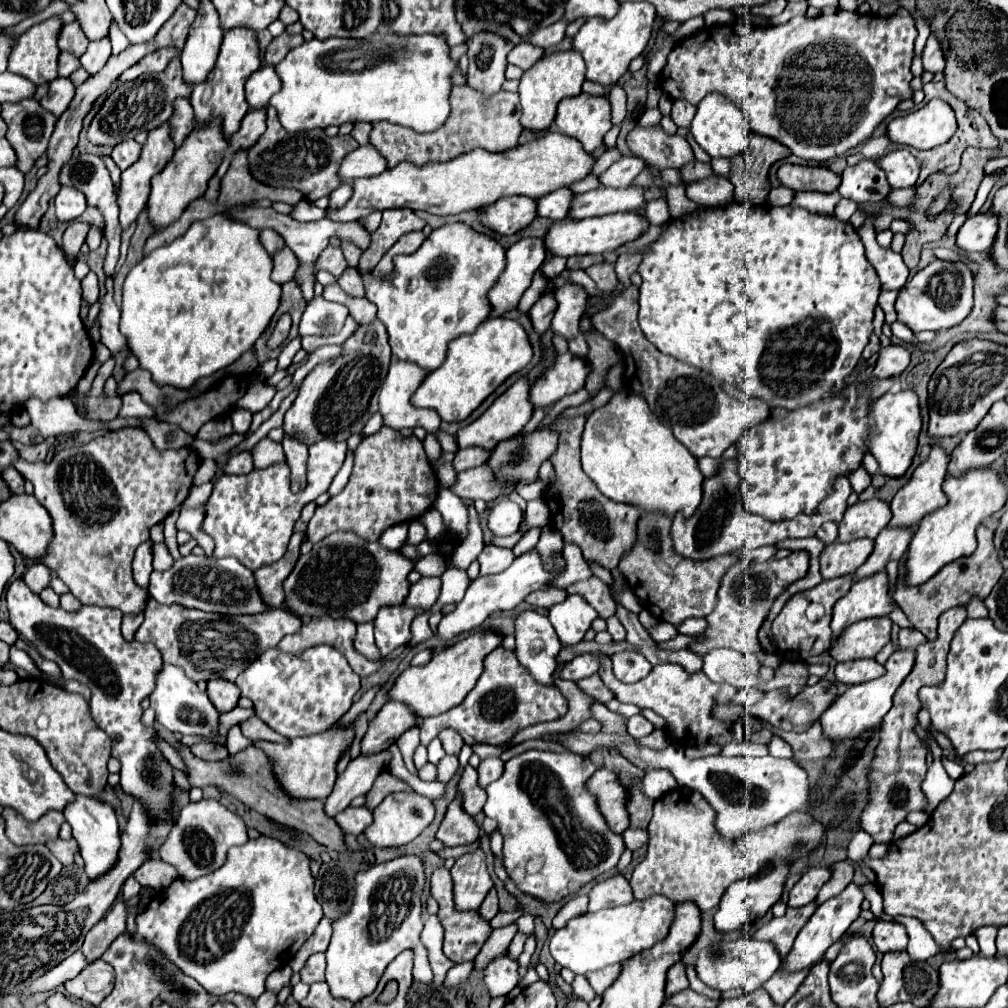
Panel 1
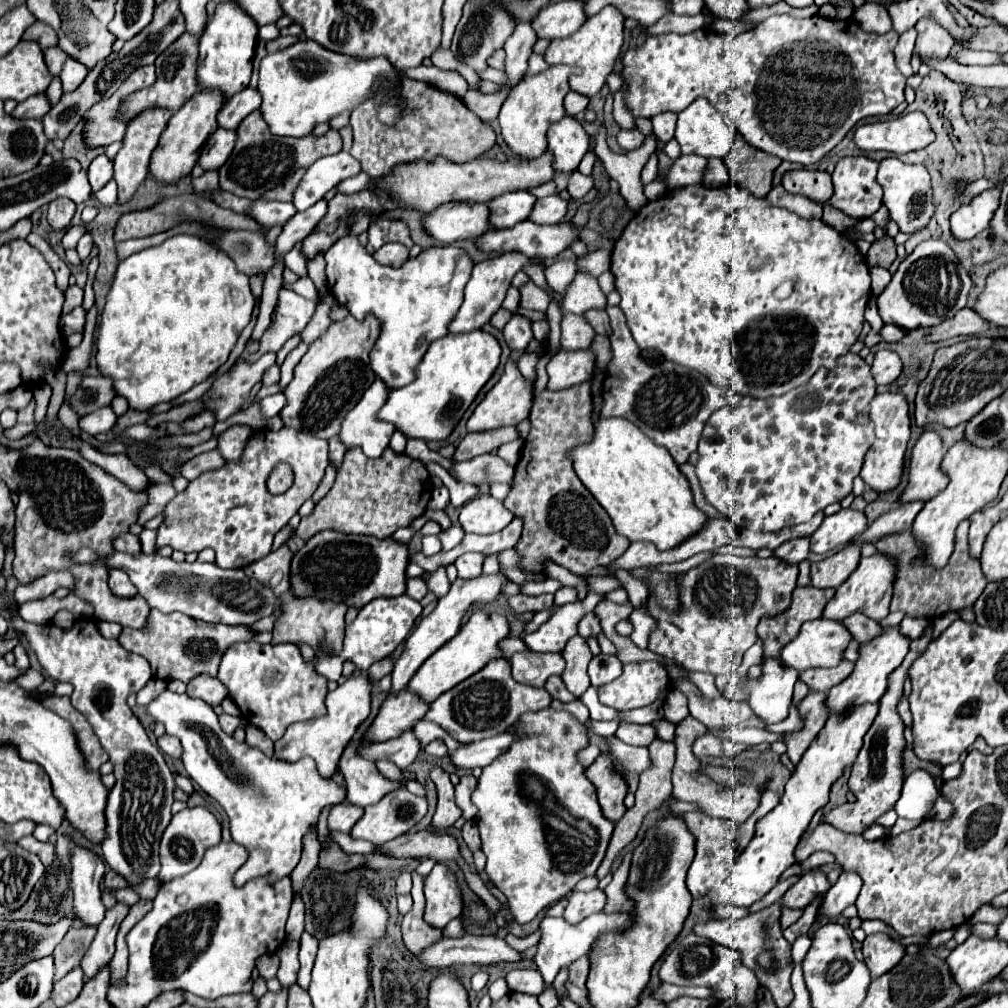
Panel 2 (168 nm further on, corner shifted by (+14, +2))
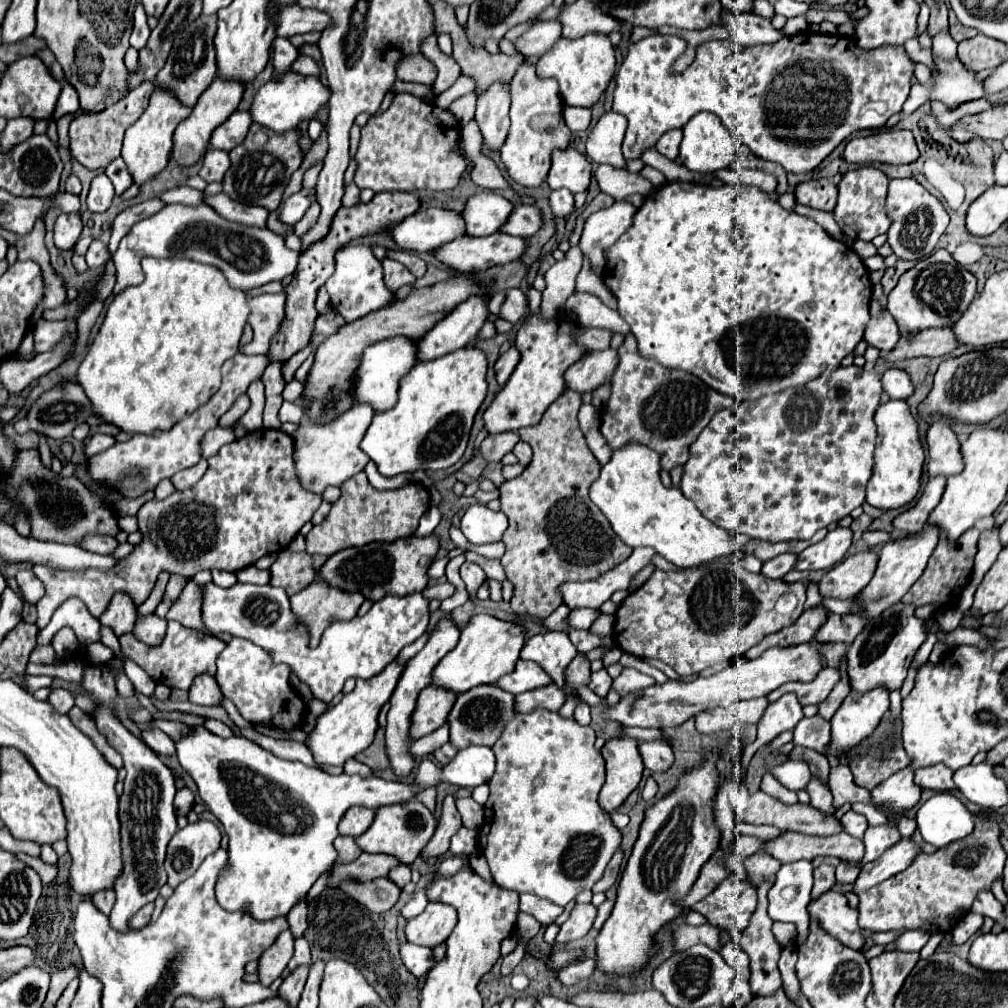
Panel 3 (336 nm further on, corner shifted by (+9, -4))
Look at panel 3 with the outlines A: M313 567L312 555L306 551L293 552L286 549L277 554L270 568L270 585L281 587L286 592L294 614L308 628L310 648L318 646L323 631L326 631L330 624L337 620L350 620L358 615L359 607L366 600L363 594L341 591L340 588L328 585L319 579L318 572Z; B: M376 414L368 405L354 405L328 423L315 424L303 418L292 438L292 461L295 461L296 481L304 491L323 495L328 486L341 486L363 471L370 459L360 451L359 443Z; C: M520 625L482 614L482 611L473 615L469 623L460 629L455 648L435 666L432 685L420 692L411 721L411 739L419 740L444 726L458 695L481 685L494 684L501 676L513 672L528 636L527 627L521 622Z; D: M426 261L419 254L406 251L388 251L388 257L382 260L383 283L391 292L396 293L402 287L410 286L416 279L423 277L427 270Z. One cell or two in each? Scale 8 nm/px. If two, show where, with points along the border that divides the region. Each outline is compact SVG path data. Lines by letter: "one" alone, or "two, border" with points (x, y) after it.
A: two, border (318, 578), (303, 587), (289, 597)
B: one
C: two, border (432, 685), (435, 684), (452, 689), (457, 695)
D: two, border (388, 257), (396, 259), (416, 278)

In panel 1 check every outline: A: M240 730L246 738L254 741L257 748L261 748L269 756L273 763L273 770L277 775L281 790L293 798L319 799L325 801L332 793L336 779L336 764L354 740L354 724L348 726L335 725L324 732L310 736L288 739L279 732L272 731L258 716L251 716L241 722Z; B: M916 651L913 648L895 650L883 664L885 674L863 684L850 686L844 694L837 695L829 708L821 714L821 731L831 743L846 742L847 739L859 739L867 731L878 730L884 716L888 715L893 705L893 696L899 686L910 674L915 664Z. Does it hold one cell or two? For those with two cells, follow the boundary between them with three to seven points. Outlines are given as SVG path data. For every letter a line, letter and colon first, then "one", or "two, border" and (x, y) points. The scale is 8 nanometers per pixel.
A: two, border (289, 739), (284, 742), (267, 740), (256, 740), (254, 742)
B: one

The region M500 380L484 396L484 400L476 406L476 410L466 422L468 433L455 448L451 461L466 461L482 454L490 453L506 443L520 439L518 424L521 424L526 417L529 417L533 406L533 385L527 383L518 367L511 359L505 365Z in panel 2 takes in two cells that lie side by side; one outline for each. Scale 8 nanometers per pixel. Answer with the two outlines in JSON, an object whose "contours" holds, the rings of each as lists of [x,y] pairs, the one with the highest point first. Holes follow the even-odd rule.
{"contours":[[[[511,359],[505,365],[503,372],[500,380],[494,384],[493,388],[484,396],[484,400],[476,406],[476,410],[468,418],[466,422],[468,433],[488,432],[505,426],[518,427],[518,424],[529,417],[533,406],[533,385],[527,383],[516,363]]],[[[505,426],[488,432],[467,433],[466,437],[457,444],[451,461],[462,462],[490,453],[516,439],[520,439],[520,432],[514,426]]]]}

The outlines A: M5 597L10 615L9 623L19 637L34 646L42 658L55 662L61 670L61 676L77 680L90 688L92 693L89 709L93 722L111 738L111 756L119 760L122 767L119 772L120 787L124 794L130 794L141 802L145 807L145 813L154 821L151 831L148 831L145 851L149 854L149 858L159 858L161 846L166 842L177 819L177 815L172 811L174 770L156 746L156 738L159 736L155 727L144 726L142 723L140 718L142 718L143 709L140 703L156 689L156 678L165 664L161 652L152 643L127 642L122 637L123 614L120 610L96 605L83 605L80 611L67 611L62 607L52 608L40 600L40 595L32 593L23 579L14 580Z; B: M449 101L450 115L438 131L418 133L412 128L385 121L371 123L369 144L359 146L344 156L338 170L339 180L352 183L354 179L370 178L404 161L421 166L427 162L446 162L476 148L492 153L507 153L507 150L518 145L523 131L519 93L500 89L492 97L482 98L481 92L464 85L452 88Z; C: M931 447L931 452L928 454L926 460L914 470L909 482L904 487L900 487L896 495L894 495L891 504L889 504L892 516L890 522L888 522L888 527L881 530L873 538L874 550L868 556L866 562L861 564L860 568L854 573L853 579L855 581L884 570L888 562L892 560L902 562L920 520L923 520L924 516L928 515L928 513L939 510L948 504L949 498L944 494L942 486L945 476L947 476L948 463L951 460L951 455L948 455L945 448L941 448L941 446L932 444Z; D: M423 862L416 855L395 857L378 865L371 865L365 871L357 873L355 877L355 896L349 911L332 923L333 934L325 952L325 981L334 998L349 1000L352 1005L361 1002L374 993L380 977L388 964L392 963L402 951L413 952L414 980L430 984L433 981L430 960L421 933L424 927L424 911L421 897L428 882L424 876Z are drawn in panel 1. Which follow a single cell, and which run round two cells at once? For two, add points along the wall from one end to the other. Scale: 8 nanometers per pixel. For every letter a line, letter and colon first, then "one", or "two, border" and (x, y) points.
A: one
B: two, border (369, 142), (386, 160), (387, 168)
C: two, border (887, 527), (902, 527), (916, 527)
D: one

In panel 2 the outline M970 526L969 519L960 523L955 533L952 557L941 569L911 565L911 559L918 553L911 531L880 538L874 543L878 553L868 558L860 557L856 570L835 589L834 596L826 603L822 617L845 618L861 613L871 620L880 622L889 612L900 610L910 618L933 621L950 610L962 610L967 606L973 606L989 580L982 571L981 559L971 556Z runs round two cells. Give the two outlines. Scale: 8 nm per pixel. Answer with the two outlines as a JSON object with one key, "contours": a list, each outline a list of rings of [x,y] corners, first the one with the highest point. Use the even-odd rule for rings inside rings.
{"contours":[[[[969,519],[960,523],[955,533],[955,548],[952,557],[946,563],[946,566],[941,569],[911,565],[911,559],[914,559],[918,553],[911,531],[889,534],[888,537],[880,538],[874,543],[878,552],[882,553],[883,557],[893,561],[895,565],[895,580],[889,612],[900,610],[910,618],[933,621],[934,618],[938,618],[950,612],[950,610],[962,610],[967,606],[973,606],[989,580],[982,571],[981,559],[971,556],[969,545],[970,526]]],[[[878,552],[868,558],[860,557],[856,570],[835,589],[834,596],[826,603],[822,617],[826,619],[845,618],[861,613],[871,620],[880,622],[889,615],[894,580],[894,562],[883,557],[882,553]]]]}

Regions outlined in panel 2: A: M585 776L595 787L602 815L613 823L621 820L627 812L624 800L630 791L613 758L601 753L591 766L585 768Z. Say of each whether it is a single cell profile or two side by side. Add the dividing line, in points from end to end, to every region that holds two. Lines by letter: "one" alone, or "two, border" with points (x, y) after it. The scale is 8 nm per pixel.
A: one

